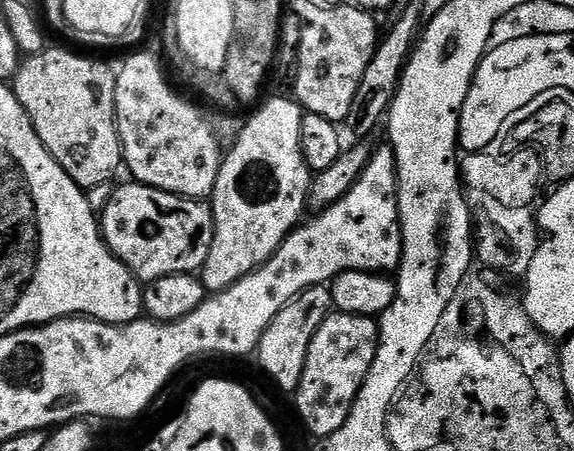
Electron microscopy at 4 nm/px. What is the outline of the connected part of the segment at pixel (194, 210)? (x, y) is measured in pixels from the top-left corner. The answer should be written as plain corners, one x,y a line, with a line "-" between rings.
137,181
129,182
123,187
118,185
113,188
111,199
100,212
102,239
111,253
143,284
176,273
201,272
208,257
208,249
212,249
214,240
213,210
205,202
185,199
183,195
173,195
155,187
146,187

